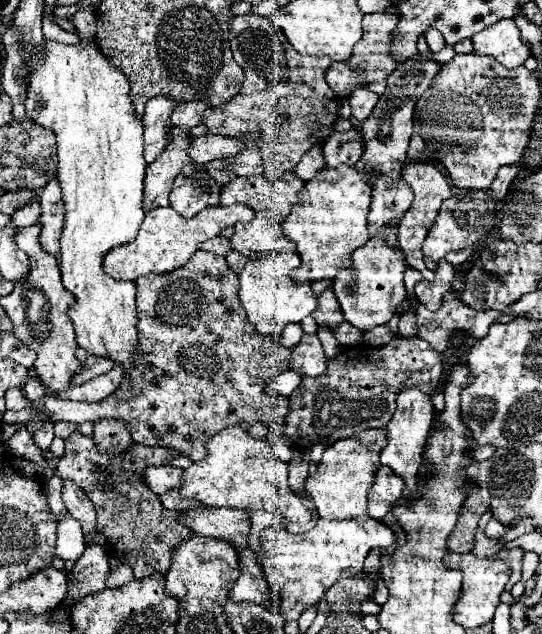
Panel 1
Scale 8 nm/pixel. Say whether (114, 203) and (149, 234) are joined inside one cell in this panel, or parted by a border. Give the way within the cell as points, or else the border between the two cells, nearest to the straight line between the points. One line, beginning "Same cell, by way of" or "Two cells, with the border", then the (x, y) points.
Two cells, with the border (103, 266), (104, 257), (108, 251), (111, 251), (114, 247), (128, 244), (136, 238), (140, 225), (144, 222), (145, 214)

